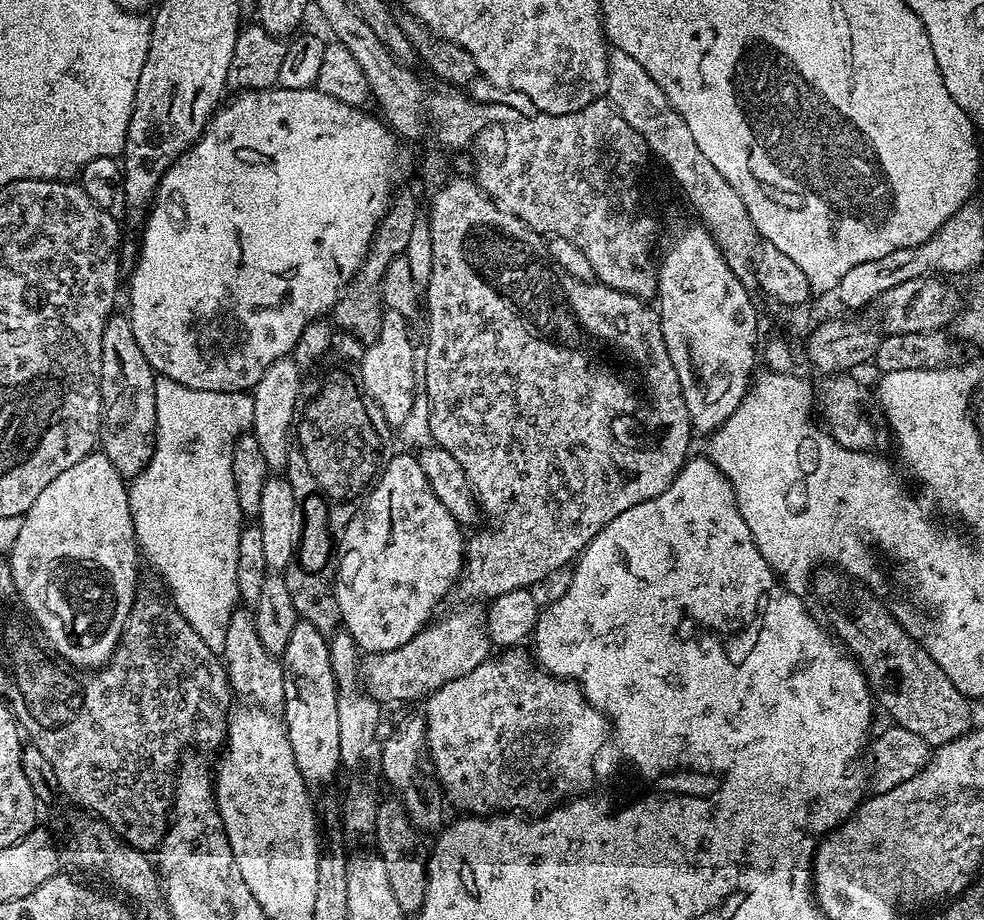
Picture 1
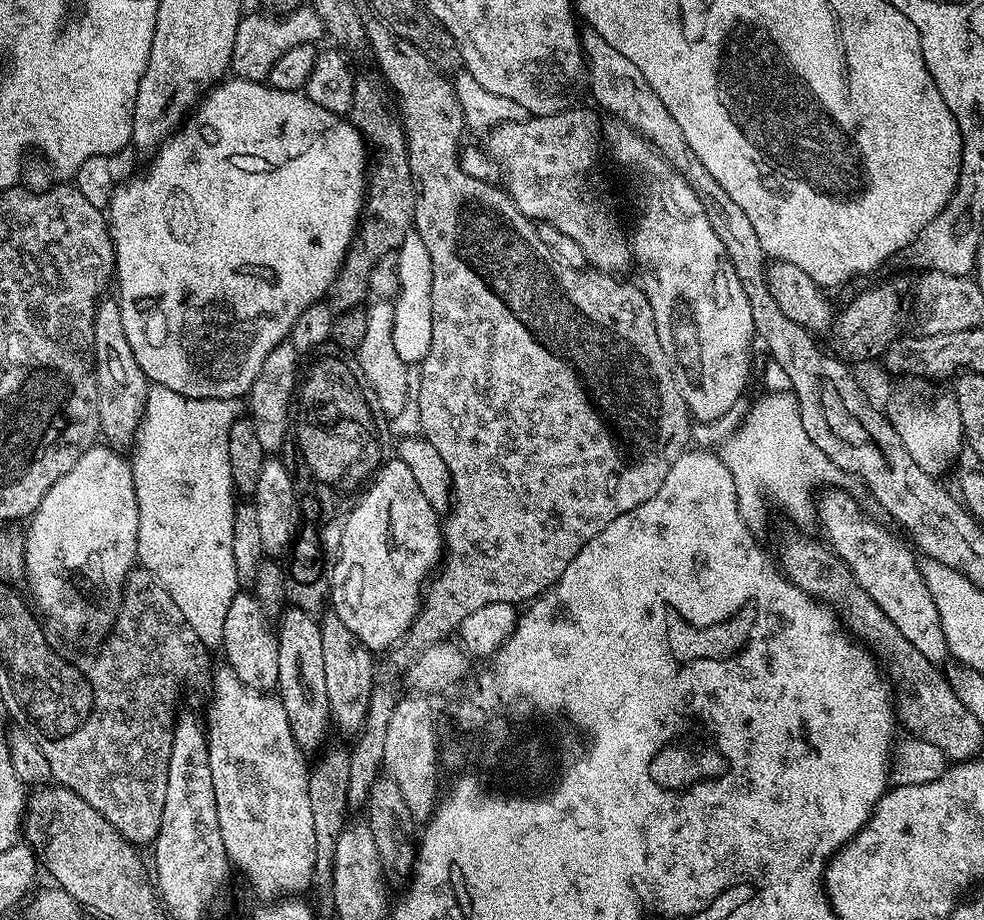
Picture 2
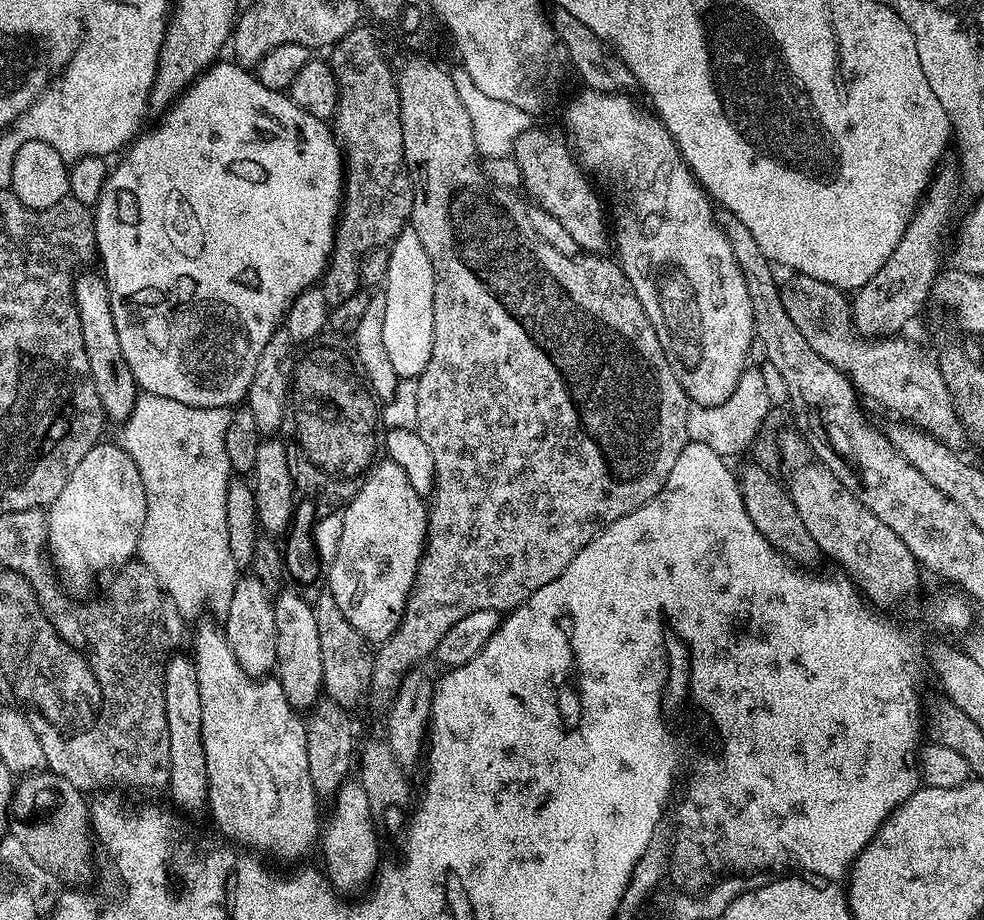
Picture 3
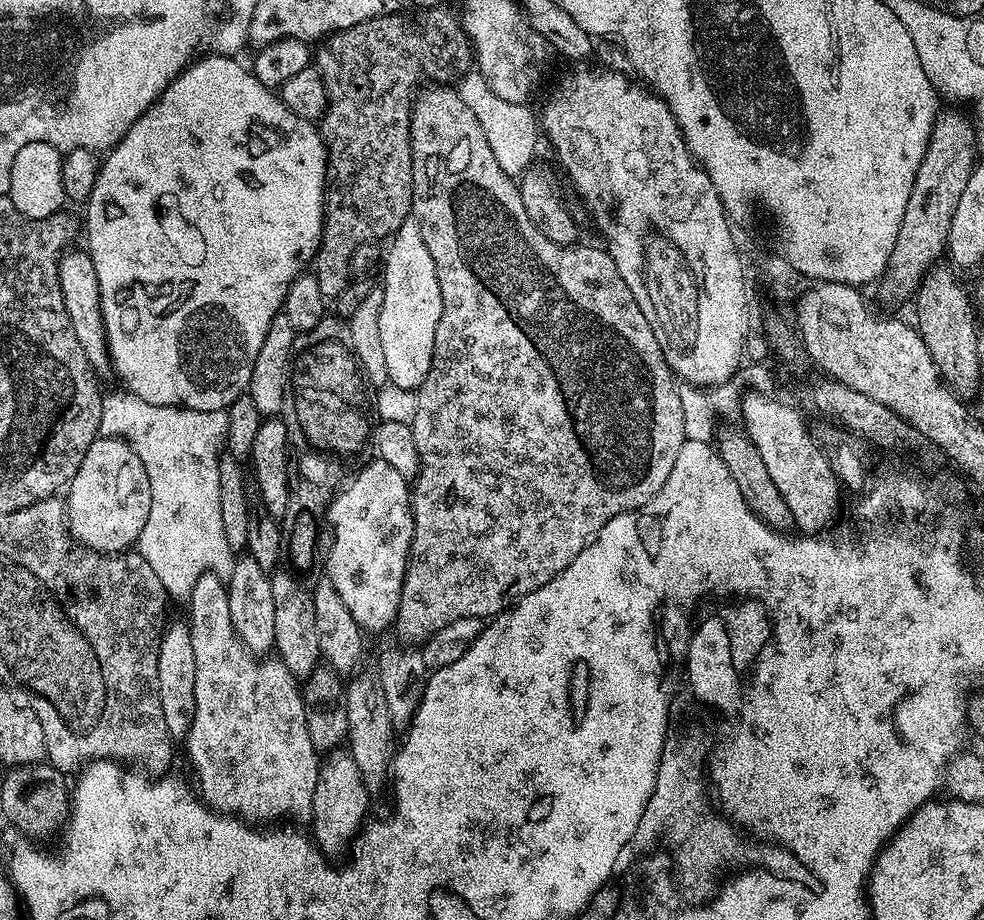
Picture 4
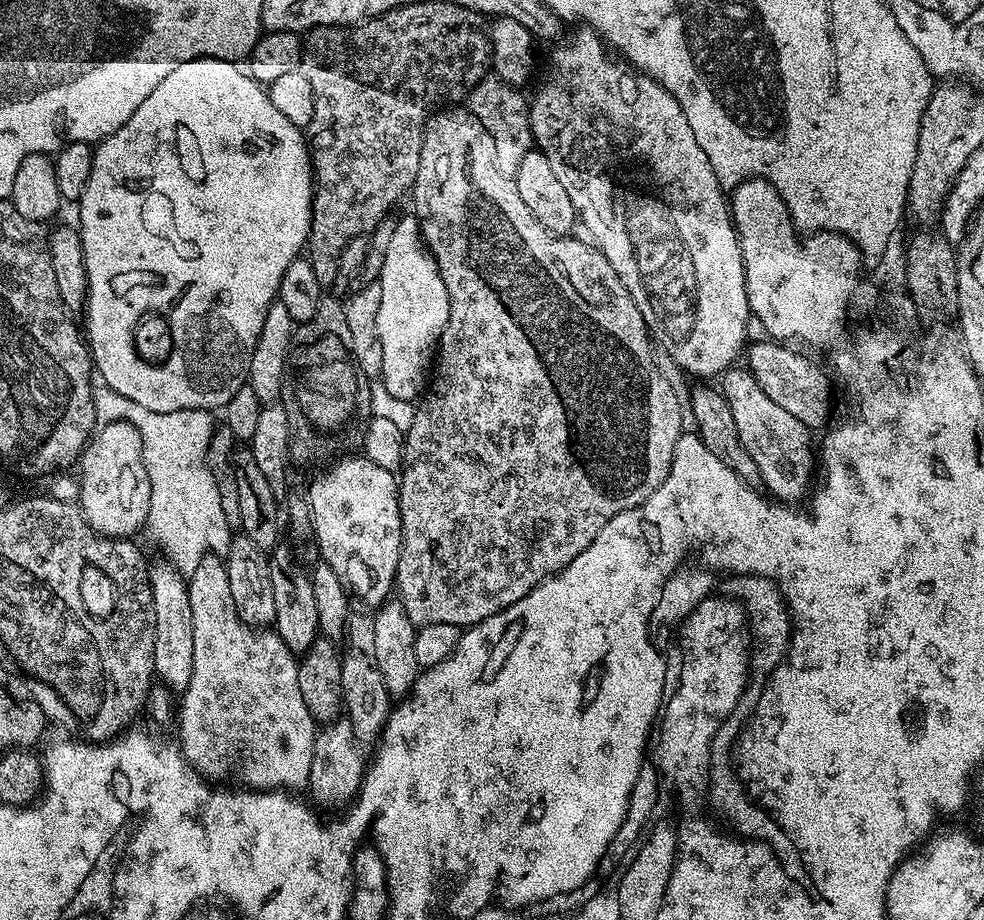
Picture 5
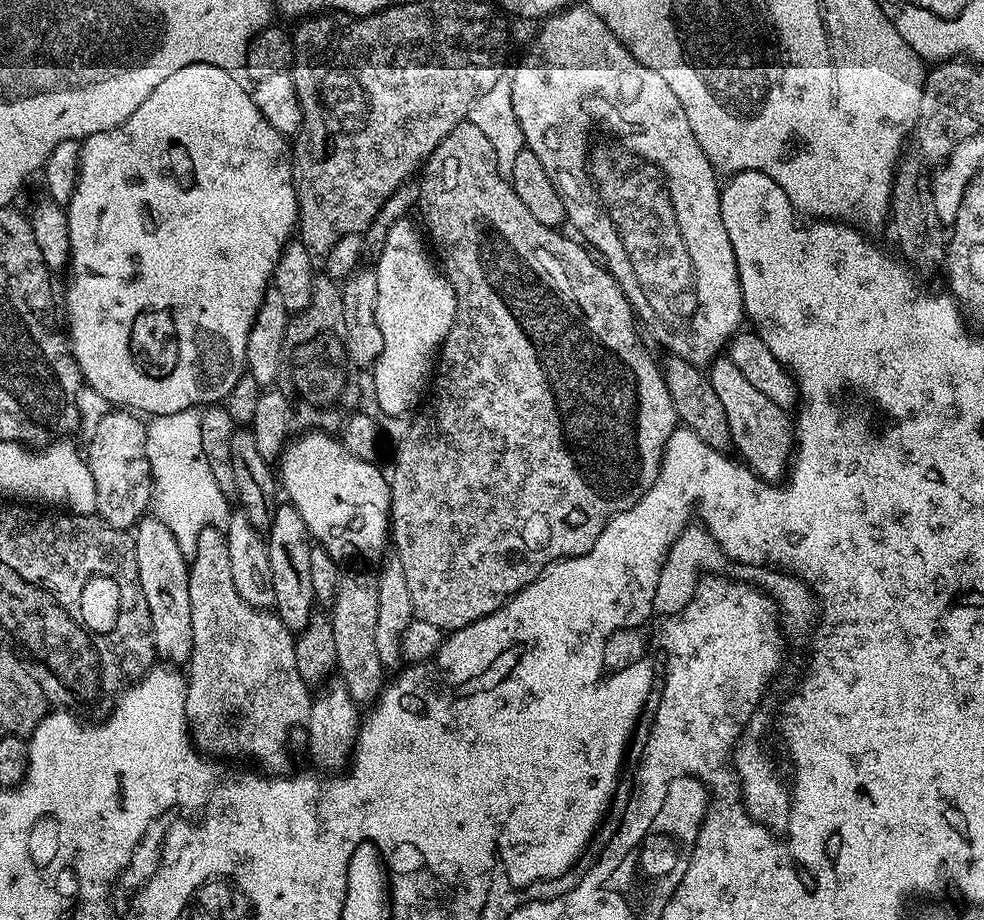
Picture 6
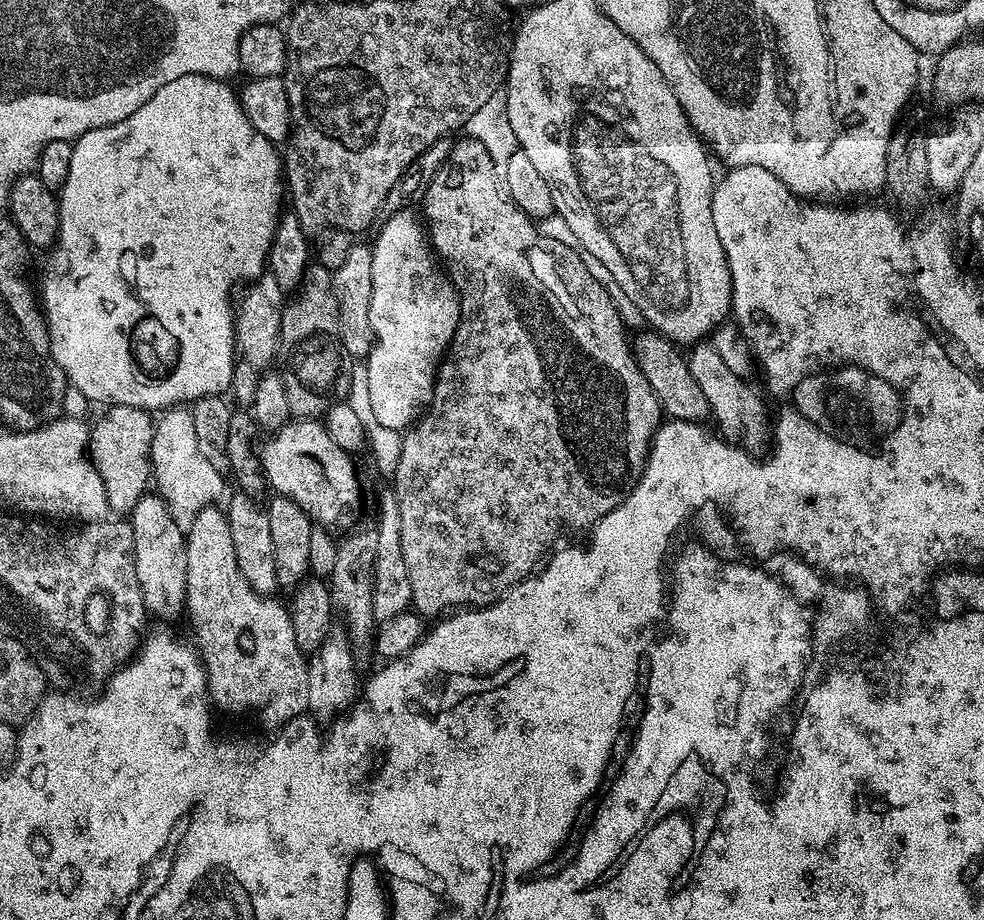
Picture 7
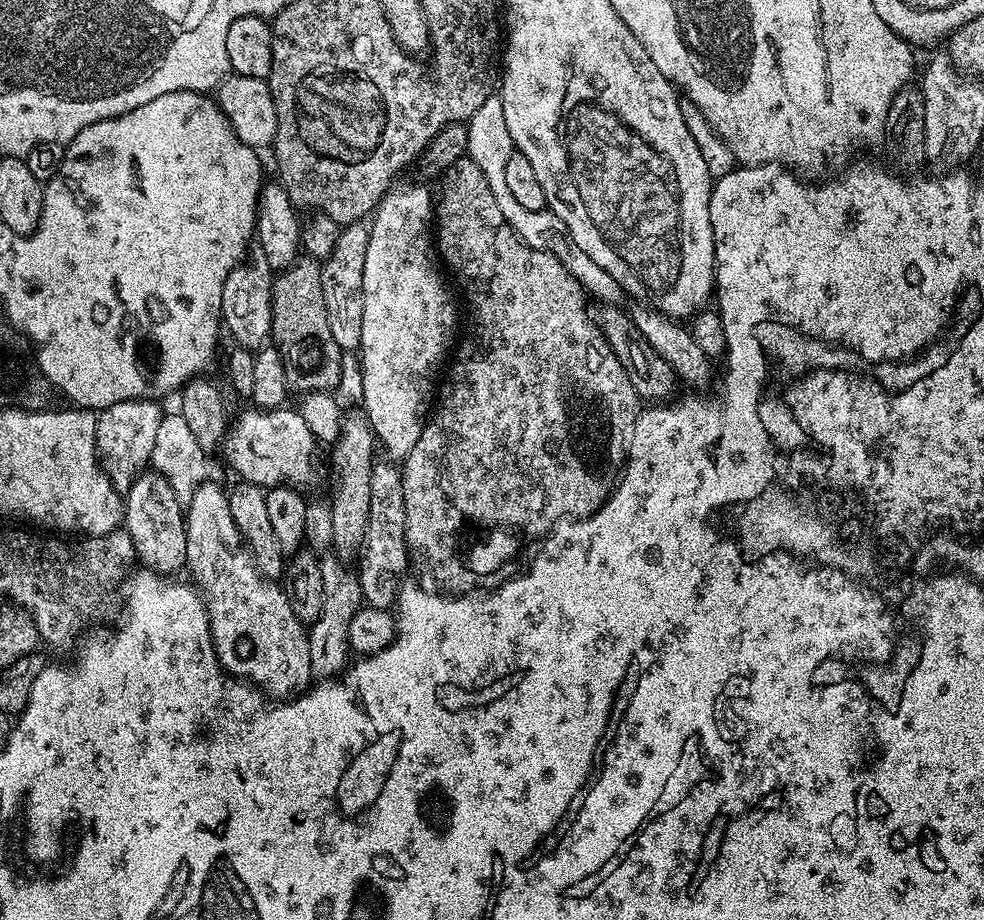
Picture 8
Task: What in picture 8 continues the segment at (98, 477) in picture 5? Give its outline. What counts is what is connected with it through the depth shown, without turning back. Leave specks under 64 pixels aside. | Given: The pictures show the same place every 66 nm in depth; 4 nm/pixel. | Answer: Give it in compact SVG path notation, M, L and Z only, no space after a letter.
M155 399L147 400L119 400L114 406L103 409L96 418L96 451L100 457L100 464L112 480L117 492L127 494L130 486L137 480L141 472L149 467L154 450L154 438L158 438L158 426L165 413L159 408Z

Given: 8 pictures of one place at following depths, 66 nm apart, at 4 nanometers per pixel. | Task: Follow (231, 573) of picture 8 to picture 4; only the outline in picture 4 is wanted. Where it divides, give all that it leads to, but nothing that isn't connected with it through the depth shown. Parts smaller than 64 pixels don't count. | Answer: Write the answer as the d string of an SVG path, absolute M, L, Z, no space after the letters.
M212 572L202 574L198 582L194 582L194 590L186 601L188 617L186 623L190 630L190 638L194 642L194 714L192 725L186 737L188 744L188 758L192 768L196 771L196 780L200 783L199 795L208 807L226 816L235 816L245 822L264 822L260 820L280 820L289 816L292 820L307 821L312 814L312 799L314 798L315 784L318 782L319 770L322 763L316 748L310 742L310 730L306 730L306 710L301 685L297 677L293 676L287 666L278 658L261 658L248 651L246 645L238 638L234 630L234 622L230 622L230 602L225 581Z

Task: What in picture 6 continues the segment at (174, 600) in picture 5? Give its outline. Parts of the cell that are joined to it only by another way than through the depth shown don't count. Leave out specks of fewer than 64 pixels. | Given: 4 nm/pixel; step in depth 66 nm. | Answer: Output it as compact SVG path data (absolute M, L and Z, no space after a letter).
M148 514L135 525L138 550L138 578L142 582L142 594L146 594L146 606L152 615L152 633L156 655L172 666L187 665L194 650L194 629L190 619L189 557L182 554L174 534L155 514Z

